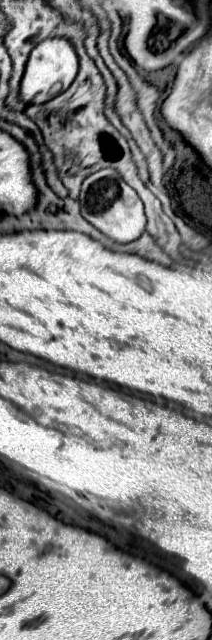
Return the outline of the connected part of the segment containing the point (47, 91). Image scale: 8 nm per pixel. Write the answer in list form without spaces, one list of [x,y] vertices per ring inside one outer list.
[[[50,37],[44,39],[40,43],[34,45],[34,49],[30,51],[26,69],[24,69],[24,77],[20,83],[20,99],[28,105],[28,103],[46,103],[48,99],[52,99],[52,95],[58,95],[60,91],[64,91],[64,87],[68,87],[68,83],[72,83],[72,79],[76,77],[78,71],[78,55],[72,47],[72,43],[66,37]]]

